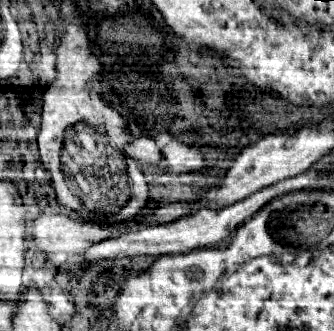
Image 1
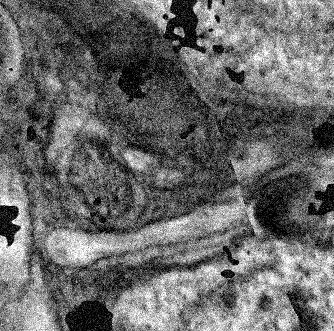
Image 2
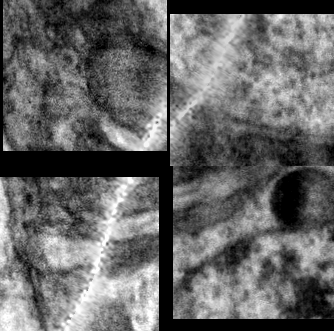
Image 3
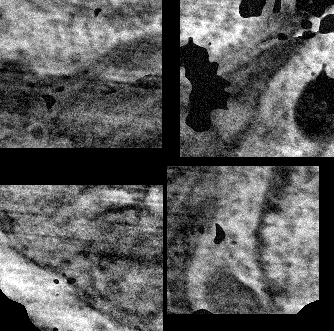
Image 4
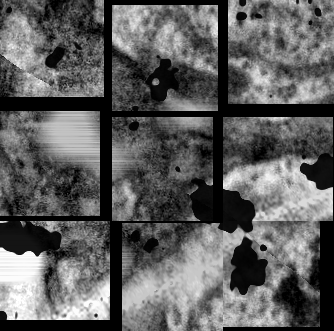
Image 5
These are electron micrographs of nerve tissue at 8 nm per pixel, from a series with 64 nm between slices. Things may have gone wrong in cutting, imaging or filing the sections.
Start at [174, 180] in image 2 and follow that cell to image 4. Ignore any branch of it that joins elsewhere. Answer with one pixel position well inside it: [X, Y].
[157, 198]

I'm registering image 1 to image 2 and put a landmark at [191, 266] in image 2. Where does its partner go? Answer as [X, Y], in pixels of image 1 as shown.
[184, 253]

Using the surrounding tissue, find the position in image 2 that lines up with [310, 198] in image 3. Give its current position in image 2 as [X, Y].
[294, 205]

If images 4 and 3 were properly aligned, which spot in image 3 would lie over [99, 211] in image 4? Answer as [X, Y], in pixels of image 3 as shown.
[87, 131]

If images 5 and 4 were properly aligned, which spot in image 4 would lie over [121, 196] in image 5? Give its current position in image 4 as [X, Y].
[155, 213]

